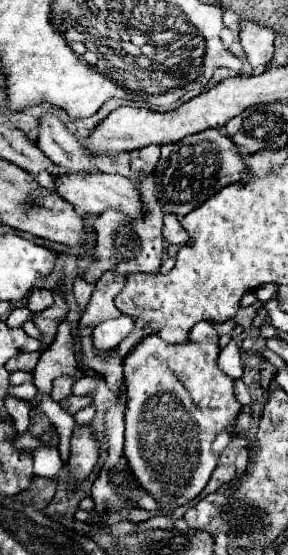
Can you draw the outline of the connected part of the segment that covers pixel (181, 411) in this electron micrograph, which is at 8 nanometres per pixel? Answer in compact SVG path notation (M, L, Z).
M197 323L191 329L189 343L171 345L157 335L145 337L125 357L123 375L127 389L125 411L125 457L131 465L131 473L159 503L159 511L173 511L193 501L217 467L217 457L211 451L211 443L221 431L233 427L241 405L233 395L233 379L217 367L221 353L217 331L211 323Z

